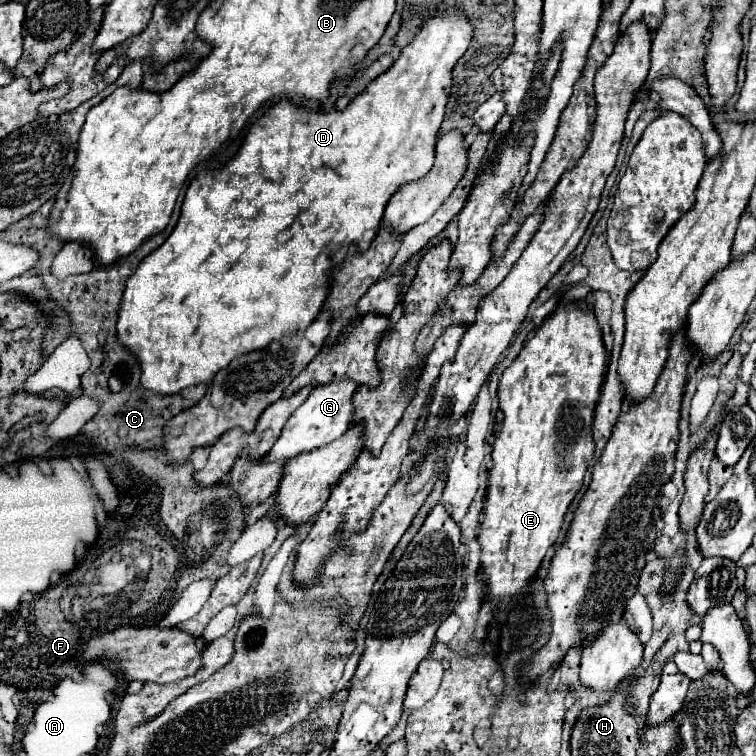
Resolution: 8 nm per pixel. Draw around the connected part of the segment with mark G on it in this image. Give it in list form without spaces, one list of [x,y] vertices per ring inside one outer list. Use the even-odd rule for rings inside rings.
[[[352,378],[334,380],[332,384],[324,384],[324,386],[314,388],[310,392],[308,400],[288,418],[280,438],[276,440],[272,450],[266,454],[266,460],[272,462],[272,460],[292,458],[292,456],[298,456],[300,452],[308,452],[312,448],[318,448],[320,444],[328,444],[328,442],[340,438],[354,422],[352,396],[354,396],[356,388],[358,388],[358,382]]]

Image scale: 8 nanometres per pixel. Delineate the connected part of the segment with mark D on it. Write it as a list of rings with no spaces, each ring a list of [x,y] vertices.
[[[450,8],[446,12],[440,12],[434,18],[428,18],[422,26],[422,30],[414,36],[414,40],[400,52],[400,56],[394,60],[392,68],[388,72],[380,74],[380,78],[372,80],[360,96],[356,96],[348,108],[342,112],[332,110],[332,112],[316,112],[312,108],[302,108],[292,104],[290,100],[280,100],[260,117],[246,132],[244,142],[236,156],[228,160],[224,166],[214,168],[214,170],[202,170],[190,182],[186,190],[186,198],[182,204],[182,214],[172,230],[172,234],[166,238],[166,242],[148,254],[134,274],[128,278],[126,288],[124,288],[124,298],[122,298],[122,308],[120,308],[120,318],[118,318],[118,340],[124,344],[130,352],[134,352],[140,360],[142,366],[142,388],[154,390],[158,394],[178,394],[180,390],[194,386],[194,384],[208,384],[212,382],[212,376],[220,368],[226,368],[236,356],[242,356],[244,352],[252,352],[254,348],[264,348],[272,340],[280,340],[280,336],[294,334],[298,330],[304,330],[312,324],[312,320],[318,316],[330,286],[332,286],[332,270],[340,266],[348,254],[348,248],[356,244],[360,250],[368,250],[372,240],[378,234],[380,222],[384,208],[390,200],[390,196],[404,184],[418,180],[420,176],[426,176],[428,170],[434,164],[434,148],[438,142],[438,132],[440,124],[444,120],[444,110],[446,110],[446,100],[450,98],[452,92],[452,68],[456,62],[462,58],[466,52],[470,40],[474,34],[474,26],[466,18],[466,14],[460,8]]]

